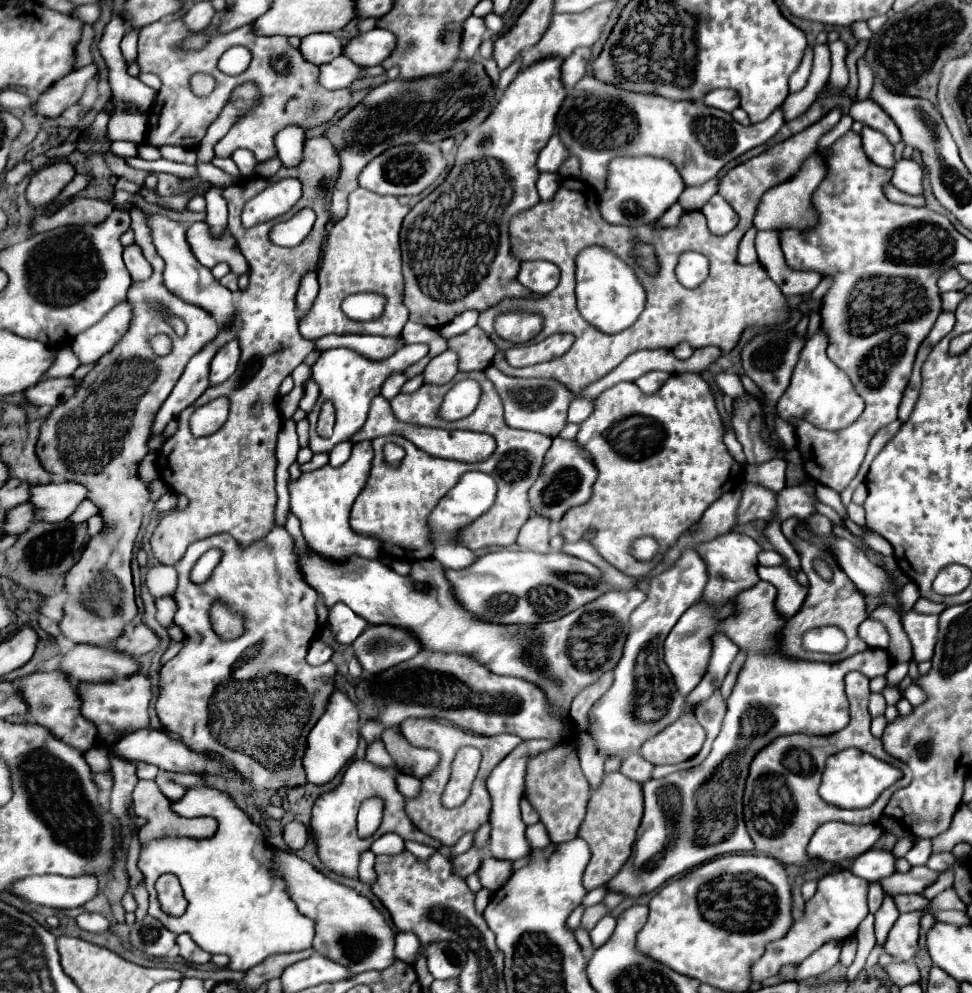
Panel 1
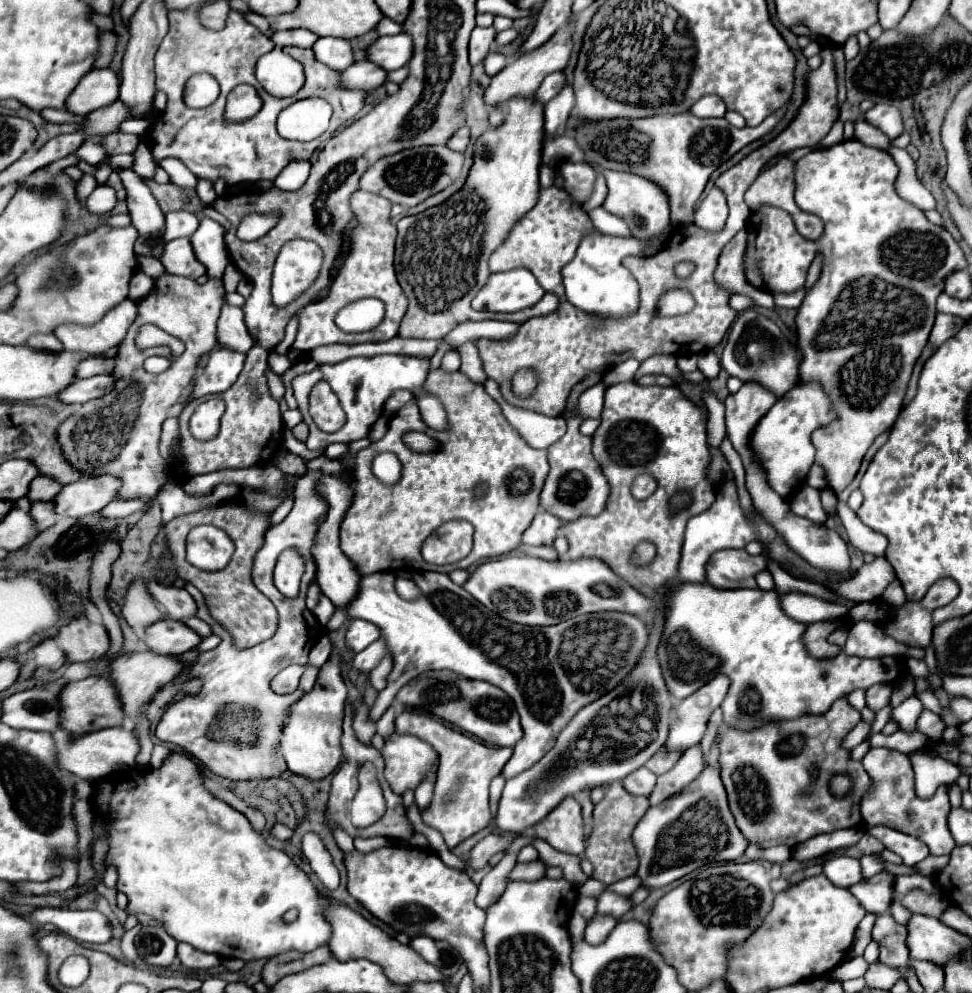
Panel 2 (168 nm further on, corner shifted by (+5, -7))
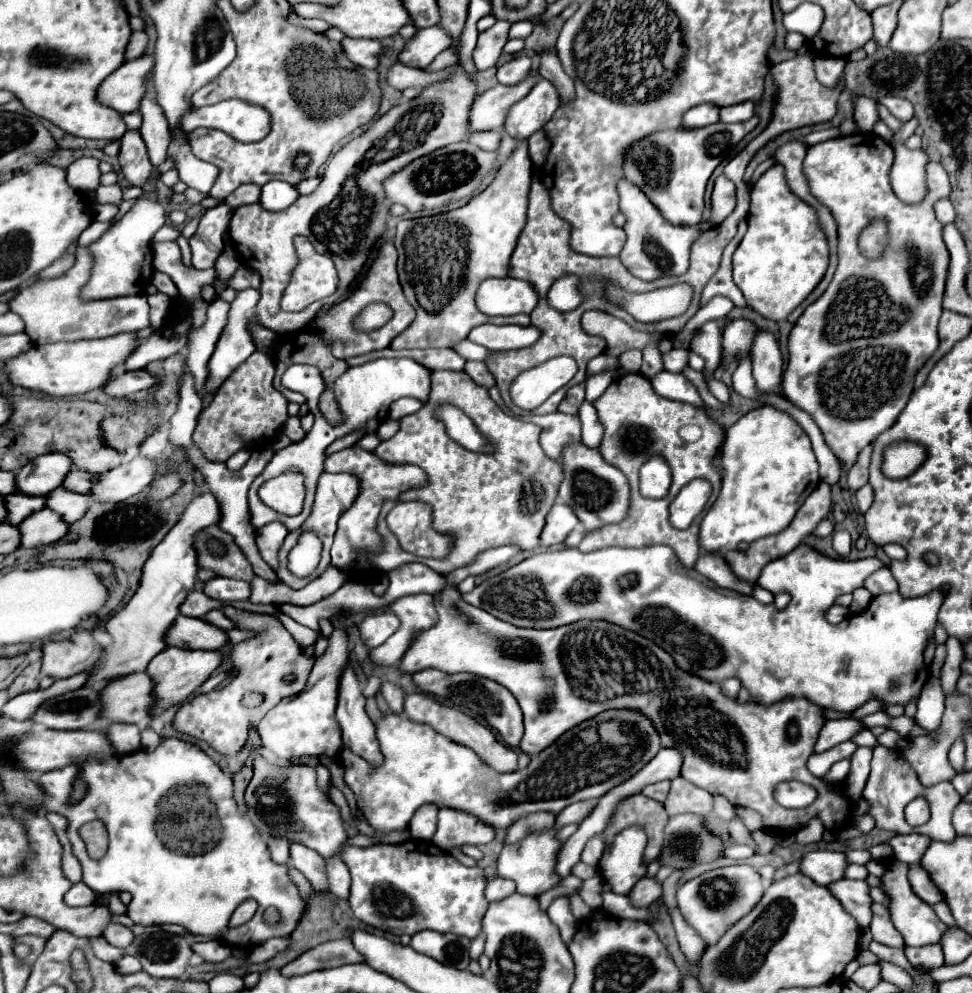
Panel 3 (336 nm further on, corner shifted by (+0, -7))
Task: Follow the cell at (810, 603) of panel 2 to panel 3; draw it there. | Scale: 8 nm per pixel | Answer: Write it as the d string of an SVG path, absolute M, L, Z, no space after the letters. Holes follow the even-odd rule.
M832 605L826 613L826 619L832 623L832 625L838 625L842 623L846 617L850 615L850 609L848 607L842 607L842 605Z

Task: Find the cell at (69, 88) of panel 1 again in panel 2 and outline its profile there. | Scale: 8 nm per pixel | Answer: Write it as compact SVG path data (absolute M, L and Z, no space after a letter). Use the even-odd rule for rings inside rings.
M93 69L81 77L79 85L67 97L65 109L73 115L87 115L119 97L119 81L111 69Z

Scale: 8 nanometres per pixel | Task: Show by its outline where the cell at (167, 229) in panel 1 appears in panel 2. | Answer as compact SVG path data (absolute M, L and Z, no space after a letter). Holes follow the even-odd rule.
M125 169L119 173L121 181L127 189L127 207L129 207L129 217L131 225L139 231L143 239L153 249L163 247L163 235L165 235L165 215L159 209L155 197L151 195L149 187L143 183L139 175L135 175L131 169Z

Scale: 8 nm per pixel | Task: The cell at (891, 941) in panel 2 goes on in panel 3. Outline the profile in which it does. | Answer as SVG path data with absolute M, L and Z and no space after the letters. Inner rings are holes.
M872 903L872 921L870 921L872 939L888 945L888 947L904 947L902 935L896 931L896 927L890 921L888 909L882 903Z

